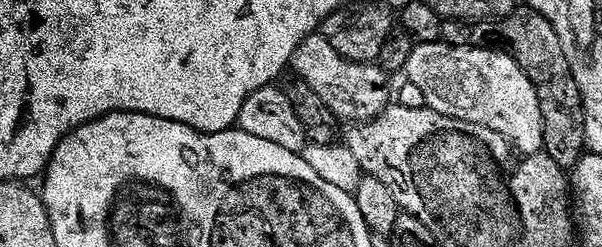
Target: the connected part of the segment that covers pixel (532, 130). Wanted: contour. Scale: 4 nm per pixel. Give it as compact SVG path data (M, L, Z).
M444 41L436 43L419 43L412 48L409 60L405 63L408 82L423 93L425 107L432 114L445 115L449 120L458 119L471 125L483 125L508 139L514 148L533 147L541 143L541 110L535 85L523 73L523 69L513 60L512 55L501 51L488 51L488 46L452 47Z

